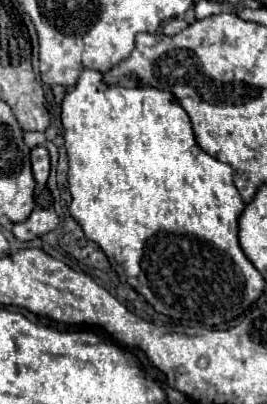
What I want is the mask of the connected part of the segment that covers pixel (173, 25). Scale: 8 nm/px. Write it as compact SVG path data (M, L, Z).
M172 18L172 20L168 20L166 24L164 24L164 34L166 36L174 36L174 34L178 34L178 32L182 32L184 28L186 28L188 24L182 20L182 18Z

